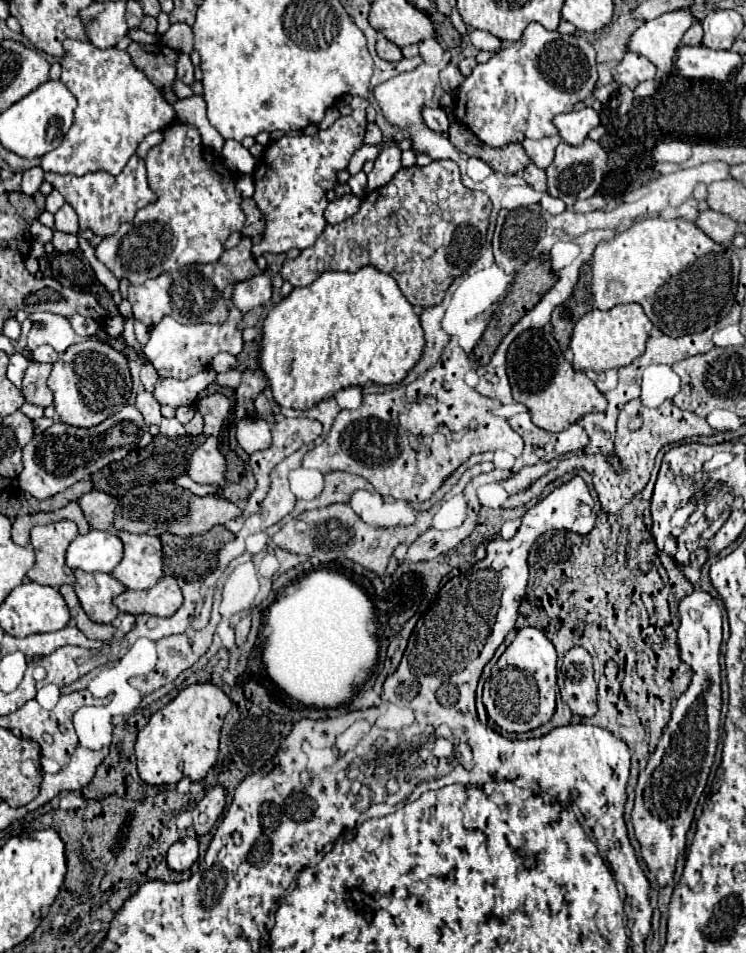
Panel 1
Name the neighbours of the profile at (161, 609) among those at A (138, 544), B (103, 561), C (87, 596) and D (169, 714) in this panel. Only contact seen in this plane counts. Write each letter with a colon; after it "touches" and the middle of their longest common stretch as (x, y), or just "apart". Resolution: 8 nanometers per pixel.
A: touches (145, 588)
B: apart
C: touches (115, 604)
D: apart

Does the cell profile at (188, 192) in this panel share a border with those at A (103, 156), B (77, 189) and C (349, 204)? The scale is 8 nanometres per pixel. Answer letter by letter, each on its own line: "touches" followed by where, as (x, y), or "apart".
A: touches (168, 124)
B: touches (143, 206)
C: apart

